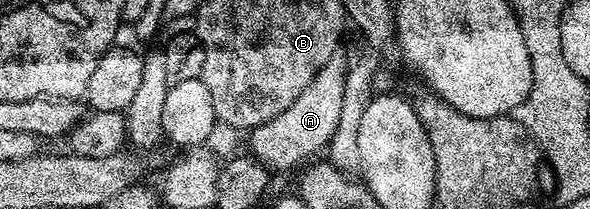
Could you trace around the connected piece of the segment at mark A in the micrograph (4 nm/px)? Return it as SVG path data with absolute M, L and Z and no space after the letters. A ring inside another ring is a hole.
M337 50L333 57L329 57L317 77L313 77L313 81L309 81L305 89L301 89L301 97L297 97L297 101L293 101L289 109L277 113L277 117L261 125L250 128L250 154L264 167L275 172L287 171L298 163L306 164L314 160L318 156L315 154L318 151L320 154L331 142L337 129L337 121L341 121L341 100L345 97L345 77L349 60L343 54L342 50Z

